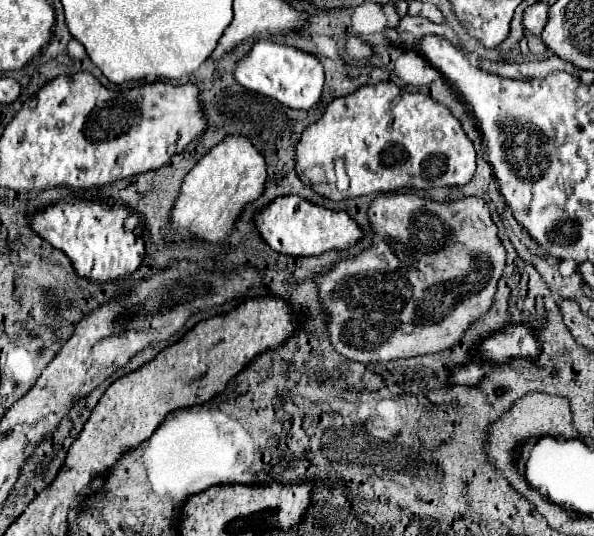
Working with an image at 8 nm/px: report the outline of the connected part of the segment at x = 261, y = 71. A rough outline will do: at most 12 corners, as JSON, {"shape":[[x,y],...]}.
{"shape":[[257,40],[237,60],[241,86],[289,108],[321,96],[323,64],[305,50]]}

